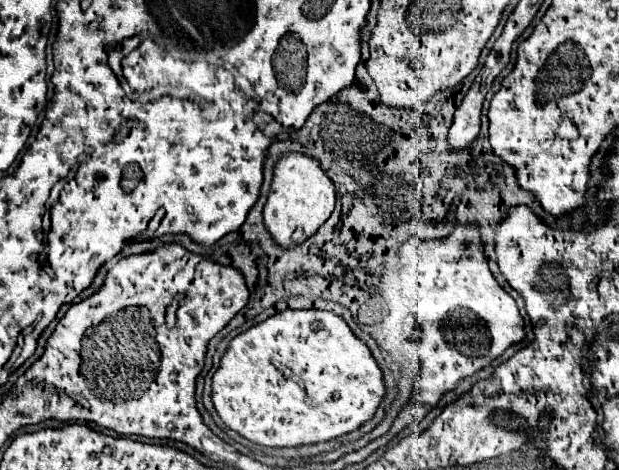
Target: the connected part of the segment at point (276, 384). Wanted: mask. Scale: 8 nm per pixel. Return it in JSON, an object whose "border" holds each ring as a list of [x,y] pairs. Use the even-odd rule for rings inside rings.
{"border":[[[282,311],[236,335],[212,377],[212,403],[232,431],[264,447],[300,447],[336,439],[370,421],[386,395],[382,369],[368,345],[332,311]]]}

